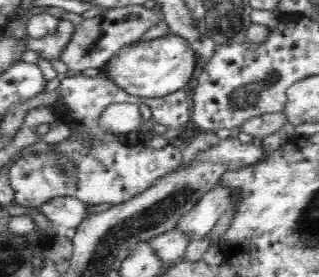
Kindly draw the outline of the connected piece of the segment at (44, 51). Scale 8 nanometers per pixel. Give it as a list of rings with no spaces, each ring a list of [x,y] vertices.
[[[60,18],[57,29],[51,34],[41,38],[29,37],[28,35],[20,39],[26,49],[32,49],[43,58],[60,60],[60,55],[66,45],[70,42],[74,34],[75,25]]]

